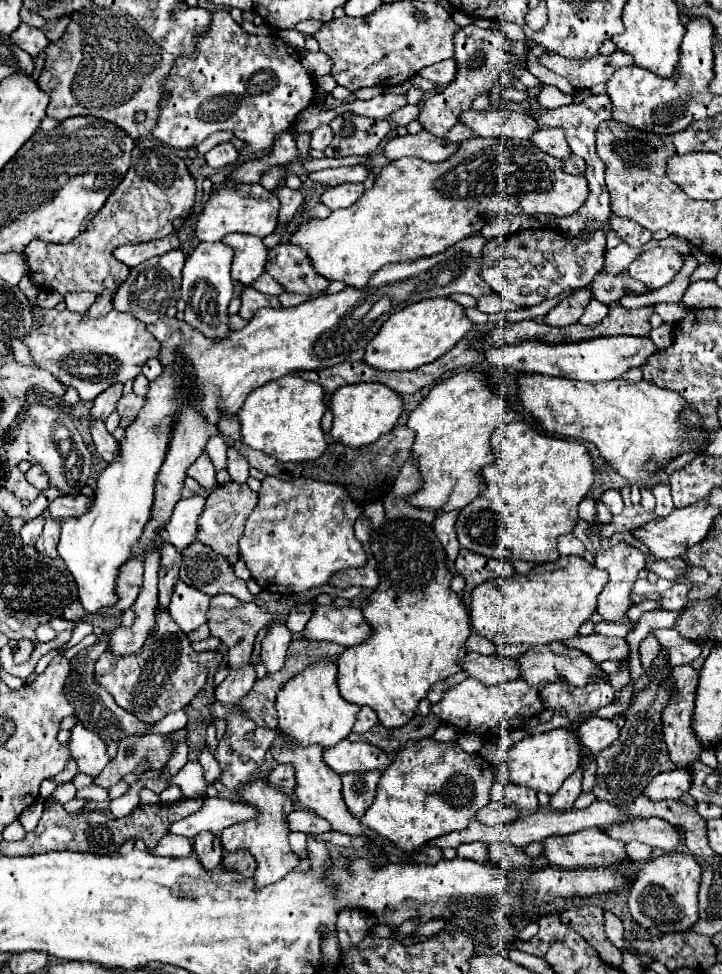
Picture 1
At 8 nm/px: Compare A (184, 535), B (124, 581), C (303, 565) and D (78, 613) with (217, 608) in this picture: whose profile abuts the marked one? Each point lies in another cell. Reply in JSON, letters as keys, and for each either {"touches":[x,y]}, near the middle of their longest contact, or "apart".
{"A":"apart","B":"apart","C":"apart","D":"apart"}

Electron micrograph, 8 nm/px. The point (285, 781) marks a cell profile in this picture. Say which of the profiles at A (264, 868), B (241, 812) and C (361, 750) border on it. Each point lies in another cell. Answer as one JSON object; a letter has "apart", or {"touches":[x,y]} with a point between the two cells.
{"A":{"touches":[276,787]},"B":"apart","C":"apart"}

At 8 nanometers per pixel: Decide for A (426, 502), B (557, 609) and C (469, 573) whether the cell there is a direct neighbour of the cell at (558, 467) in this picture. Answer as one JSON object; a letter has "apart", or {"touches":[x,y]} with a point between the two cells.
{"A":{"touches":[489,463]},"B":{"touches":[547,561]},"C":{"touches":[483,555]}}

